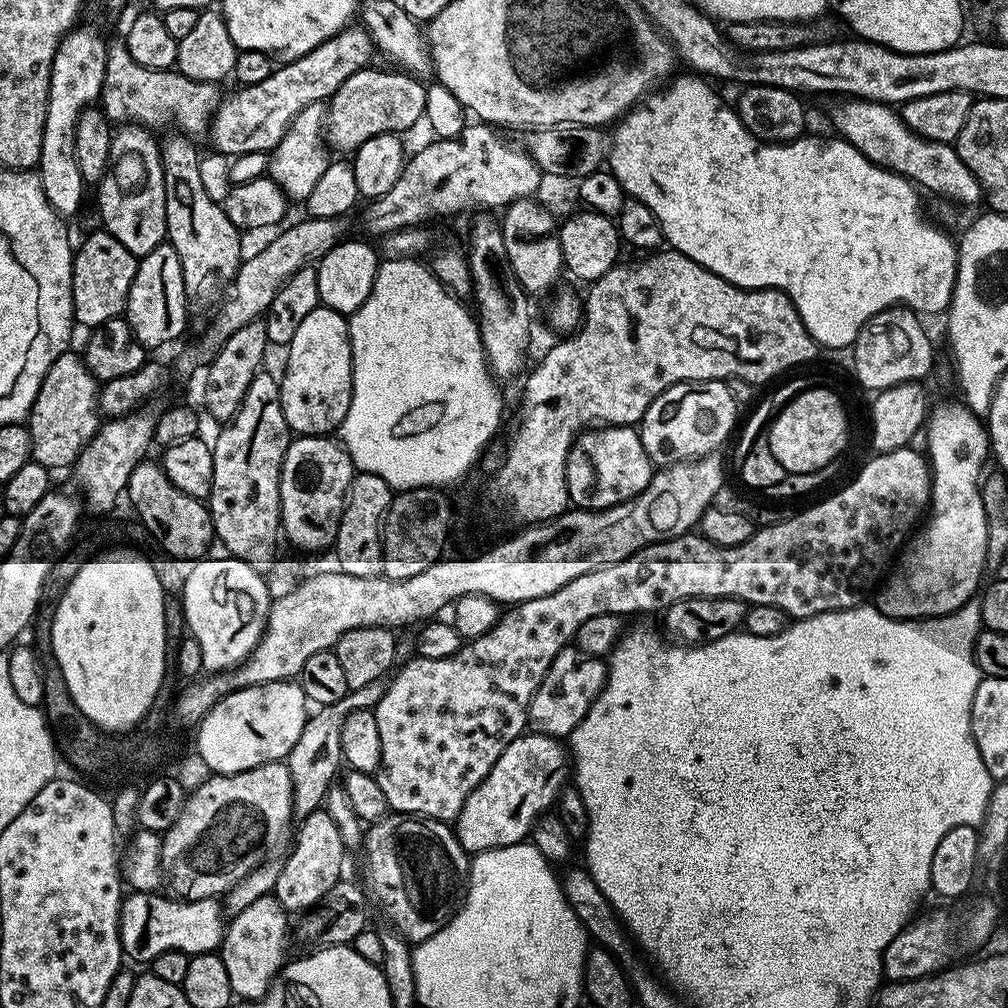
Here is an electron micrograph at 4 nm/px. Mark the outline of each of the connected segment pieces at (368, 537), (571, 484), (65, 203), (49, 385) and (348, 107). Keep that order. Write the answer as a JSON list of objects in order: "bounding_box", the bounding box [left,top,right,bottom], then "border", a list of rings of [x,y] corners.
[{"bounding_box":[334,472,394,578],"border":[[[356,472],[352,485],[348,487],[348,498],[344,502],[342,522],[338,526],[334,553],[339,571],[354,574],[358,578],[381,575],[384,566],[382,547],[382,525],[388,508],[392,504],[394,490],[378,474]]]},{"bounding_box":[566,426,654,510],"border":[[[592,426],[577,436],[566,458],[568,499],[580,510],[612,508],[638,495],[652,481],[654,465],[640,441],[640,433],[632,426]]]},{"bounding_box":[38,26,109,218],"border":[[[77,26],[60,39],[60,45],[54,54],[54,62],[50,66],[50,90],[46,102],[46,122],[42,126],[42,150],[40,151],[38,175],[50,206],[61,218],[74,215],[84,200],[86,185],[78,170],[78,158],[74,155],[74,134],[78,131],[78,118],[85,110],[93,107],[97,103],[96,99],[99,96],[101,99],[105,91],[108,79],[109,47],[109,41],[106,42],[100,37],[98,29]]]},{"bounding_box":[26,352,102,470],"border":[[[63,352],[46,370],[38,398],[28,411],[26,427],[32,443],[32,459],[49,470],[75,465],[77,456],[94,437],[102,423],[102,405],[98,381],[92,375],[83,355]]]},{"bounding_box":[326,66,427,154],"border":[[[369,66],[350,74],[350,78],[338,86],[331,100],[327,101],[326,140],[333,149],[336,147],[340,152],[352,154],[362,146],[362,142],[378,134],[404,134],[407,128],[425,119],[427,87],[407,71],[395,71],[383,72],[380,68]]]}]

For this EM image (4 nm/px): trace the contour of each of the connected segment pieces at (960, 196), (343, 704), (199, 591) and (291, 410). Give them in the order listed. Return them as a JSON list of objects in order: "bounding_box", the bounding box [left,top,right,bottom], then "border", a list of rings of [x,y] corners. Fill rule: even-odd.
[{"bounding_box":[828,98,982,204],"border":[[[855,98],[833,100],[836,101],[829,106],[828,116],[836,127],[835,135],[857,148],[870,162],[874,162],[880,168],[889,168],[891,172],[897,172],[925,193],[928,191],[936,196],[945,196],[956,204],[981,203],[982,193],[978,178],[974,178],[970,166],[962,162],[952,144],[920,136],[891,104]]]},{"bounding_box":[286,680,385,817],"border":[[[375,680],[367,686],[358,686],[342,698],[338,698],[338,702],[317,707],[309,715],[308,721],[304,723],[302,735],[298,738],[298,742],[294,742],[286,758],[292,779],[292,806],[297,817],[309,816],[311,812],[317,811],[323,805],[328,789],[341,771],[342,722],[346,722],[346,718],[354,710],[375,709],[376,703],[382,698],[385,687],[384,680]]]},{"bounding_box":[184,554,270,673],"border":[[[227,554],[221,560],[201,558],[191,565],[184,580],[184,623],[202,646],[202,662],[209,673],[235,670],[256,649],[268,623],[270,595],[261,569]]]},{"bounding_box":[279,306,352,436],"border":[[[323,306],[310,310],[286,352],[288,361],[279,381],[282,414],[286,414],[289,429],[301,436],[335,433],[350,410],[352,397],[352,343],[345,313]]]}]

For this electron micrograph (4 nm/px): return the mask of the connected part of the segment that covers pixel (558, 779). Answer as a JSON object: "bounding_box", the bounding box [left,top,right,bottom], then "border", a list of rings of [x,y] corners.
{"bounding_box":[454,731,570,854],"border":[[[529,731],[523,736],[514,738],[506,750],[494,762],[490,774],[466,798],[462,810],[456,815],[454,831],[458,842],[464,847],[465,852],[475,854],[485,852],[491,848],[511,849],[511,844],[516,844],[520,839],[531,833],[534,822],[538,817],[545,815],[555,805],[561,788],[565,787],[570,776],[570,756],[559,739],[555,736],[543,736],[534,731]]]}

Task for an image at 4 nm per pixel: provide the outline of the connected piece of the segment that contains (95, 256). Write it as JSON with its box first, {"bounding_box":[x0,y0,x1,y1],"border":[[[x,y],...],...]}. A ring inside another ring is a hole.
{"bounding_box":[72,230,138,330],"border":[[[97,230],[85,238],[75,249],[72,258],[72,314],[77,325],[85,324],[95,330],[107,320],[117,319],[128,307],[128,291],[134,282],[138,258],[118,242],[109,232]]]}

